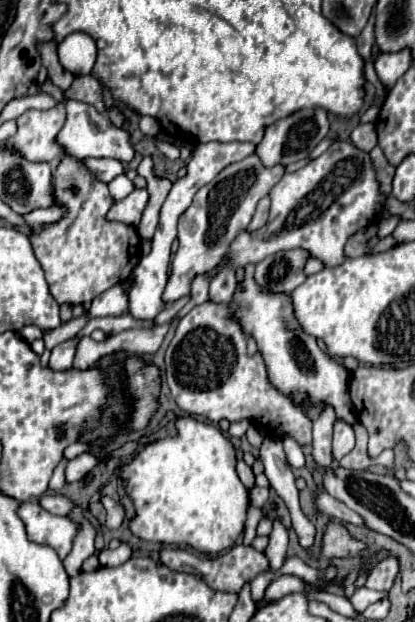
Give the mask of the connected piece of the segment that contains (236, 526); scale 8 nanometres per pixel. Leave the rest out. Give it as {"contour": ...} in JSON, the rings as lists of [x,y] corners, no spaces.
{"contour":[[[181,417],[177,435],[159,439],[141,449],[129,463],[119,467],[119,477],[125,483],[125,493],[135,505],[135,515],[129,519],[129,529],[135,537],[155,543],[189,545],[199,553],[217,555],[231,549],[243,533],[249,507],[249,491],[235,473],[235,449],[223,433],[193,417]]]}

